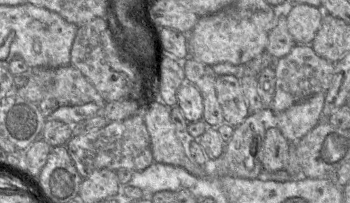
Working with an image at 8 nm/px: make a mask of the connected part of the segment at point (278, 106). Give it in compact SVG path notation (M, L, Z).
M295 44L286 56L276 60L274 70L276 85L271 104L274 115L315 94L326 93L331 88L334 79L334 63L320 57L311 45Z

